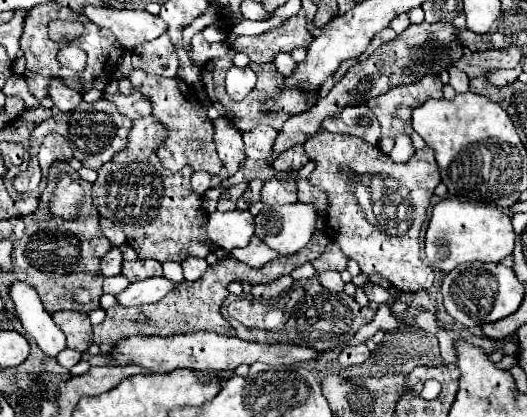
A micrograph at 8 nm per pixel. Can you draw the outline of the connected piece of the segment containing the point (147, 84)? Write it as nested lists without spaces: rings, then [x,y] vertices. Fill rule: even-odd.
[[[134,69],[128,75],[128,79],[152,103],[154,119],[168,129],[168,137],[156,149],[160,163],[172,173],[180,171],[184,165],[192,165],[194,171],[208,171],[210,175],[218,175],[222,171],[222,161],[218,159],[218,153],[214,149],[214,141],[212,141],[214,131],[200,101],[192,95],[192,89],[176,77],[174,79],[156,77],[144,73],[142,69]]]

